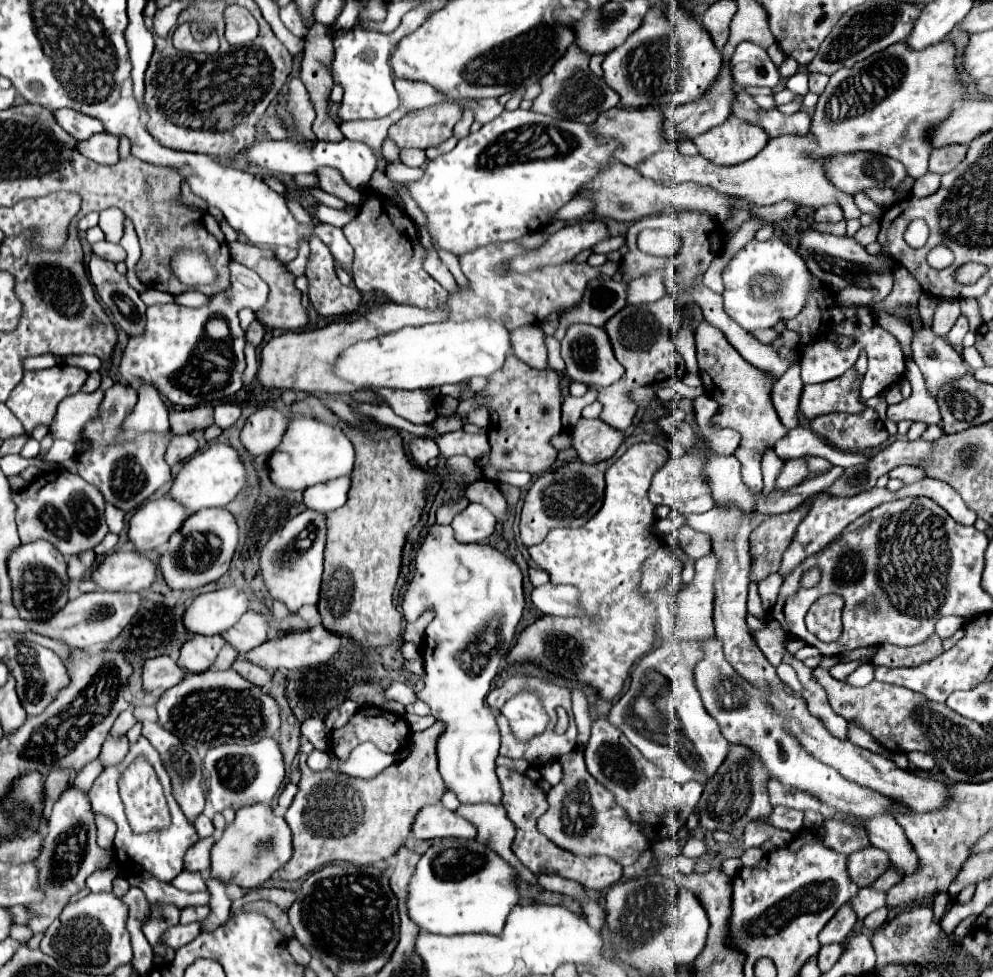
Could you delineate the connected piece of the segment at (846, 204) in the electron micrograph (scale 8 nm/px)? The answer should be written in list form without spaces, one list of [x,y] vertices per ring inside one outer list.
[[[947,41],[923,51],[911,51],[905,43],[895,43],[881,53],[855,63],[853,69],[841,69],[831,75],[825,93],[817,101],[807,135],[773,137],[753,159],[731,167],[715,165],[703,155],[685,157],[677,149],[665,149],[639,163],[637,171],[647,179],[671,187],[693,181],[759,207],[773,205],[783,199],[791,199],[813,209],[837,203],[843,209],[845,219],[859,219],[861,211],[853,203],[853,197],[837,189],[825,177],[825,159],[839,153],[871,151],[901,161],[913,179],[925,175],[931,153],[925,131],[945,119],[953,105],[961,103],[963,95],[963,85],[955,73],[953,59],[955,47]]]

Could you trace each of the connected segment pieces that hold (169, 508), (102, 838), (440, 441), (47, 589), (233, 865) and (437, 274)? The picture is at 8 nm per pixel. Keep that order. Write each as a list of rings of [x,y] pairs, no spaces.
[[[169,497],[147,501],[129,519],[127,529],[129,543],[133,543],[135,551],[139,553],[153,551],[159,545],[167,543],[167,539],[175,531],[179,531],[179,527],[187,517],[189,517],[187,511]]]
[[[95,815],[95,825],[97,825],[97,843],[105,849],[113,847],[113,835],[115,835],[115,823],[103,815]]]
[[[455,431],[455,433],[445,433],[435,437],[441,455],[453,457],[453,455],[467,455],[471,459],[479,457],[481,451],[489,451],[489,441],[487,435],[469,435],[465,431]]]
[[[43,539],[21,543],[7,559],[9,579],[13,587],[13,605],[23,619],[45,619],[67,603],[67,561],[53,543]]]
[[[263,803],[243,807],[211,849],[211,875],[225,883],[235,881],[235,885],[243,889],[255,889],[271,879],[271,875],[291,859],[291,851],[291,831],[283,817],[277,817],[273,809]]]
[[[423,233],[423,235],[419,235],[419,239],[421,239],[423,247],[427,249],[427,257],[425,257],[425,263],[423,263],[425,271],[427,271],[427,273],[429,273],[429,275],[431,275],[431,277],[441,285],[441,287],[445,287],[449,293],[455,291],[457,283],[455,283],[451,271],[447,269],[447,265],[439,259],[439,255],[437,255],[433,243],[431,243],[431,237],[429,237],[427,233]]]

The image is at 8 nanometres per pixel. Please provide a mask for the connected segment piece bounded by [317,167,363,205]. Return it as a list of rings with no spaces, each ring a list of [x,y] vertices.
[[[321,167],[317,171],[317,177],[319,177],[319,187],[325,193],[331,193],[331,195],[347,201],[347,203],[353,203],[353,205],[361,205],[363,203],[363,195],[357,193],[357,189],[353,189],[343,179],[343,175],[339,175],[339,171],[335,171],[333,167]]]

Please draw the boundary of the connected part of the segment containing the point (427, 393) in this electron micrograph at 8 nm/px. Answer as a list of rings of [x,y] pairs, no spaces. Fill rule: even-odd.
[[[373,389],[383,401],[403,419],[411,423],[433,423],[437,417],[433,397],[439,394],[435,389],[417,389],[412,391],[400,389]]]

